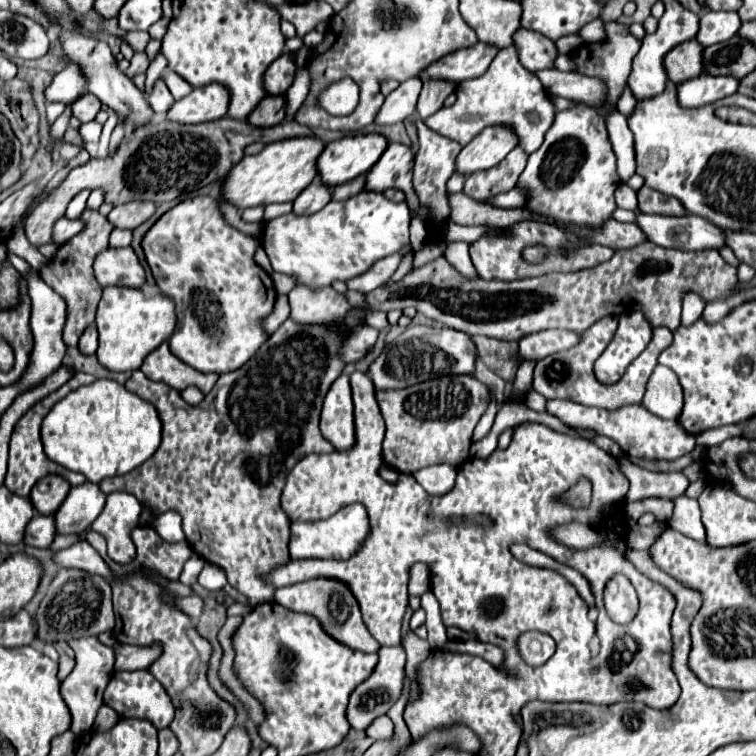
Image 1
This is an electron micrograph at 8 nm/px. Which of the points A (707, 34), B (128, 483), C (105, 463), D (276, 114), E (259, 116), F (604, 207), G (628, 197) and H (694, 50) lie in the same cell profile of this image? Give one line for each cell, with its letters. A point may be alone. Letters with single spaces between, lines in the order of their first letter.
A
B
C
D E
F
G
H

